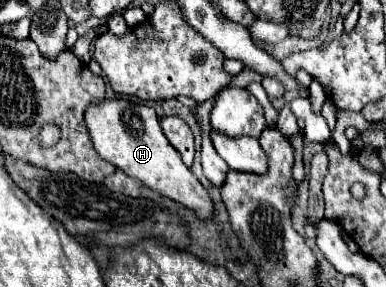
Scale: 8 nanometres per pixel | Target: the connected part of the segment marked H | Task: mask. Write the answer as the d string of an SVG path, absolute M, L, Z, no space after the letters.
M105 99L101 103L93 103L85 113L85 123L91 135L91 141L97 153L121 169L125 175L131 175L141 185L153 189L161 197L167 197L175 203L191 209L201 221L213 219L213 199L209 191L199 183L199 179L191 173L187 165L183 165L175 147L167 141L161 131L155 109L133 103L129 99Z

